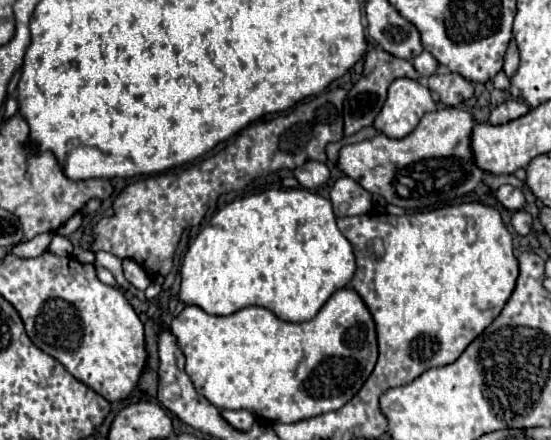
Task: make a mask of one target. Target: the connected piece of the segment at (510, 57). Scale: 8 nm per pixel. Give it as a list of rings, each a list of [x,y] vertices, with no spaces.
[[[511,40],[509,42],[509,48],[507,48],[507,54],[505,54],[505,66],[503,66],[503,72],[511,78],[515,74],[515,68],[519,66],[519,50],[517,50],[517,42]]]

